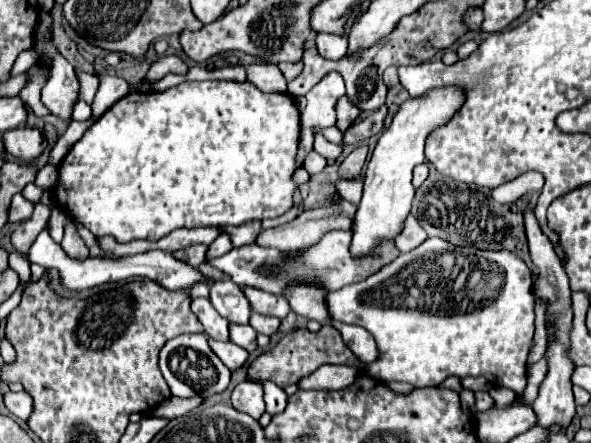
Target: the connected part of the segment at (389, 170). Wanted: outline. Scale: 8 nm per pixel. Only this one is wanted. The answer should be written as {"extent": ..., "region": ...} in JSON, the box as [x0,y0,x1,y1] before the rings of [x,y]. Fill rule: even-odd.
{"extent":[350,86,464,258],"region":[[[456,86],[430,90],[422,98],[412,98],[394,116],[390,128],[386,128],[372,152],[372,158],[364,174],[364,194],[358,204],[352,222],[350,252],[354,258],[370,256],[382,242],[392,242],[404,228],[414,198],[412,168],[424,162],[424,140],[440,124],[444,124],[464,100],[464,92]]]}

